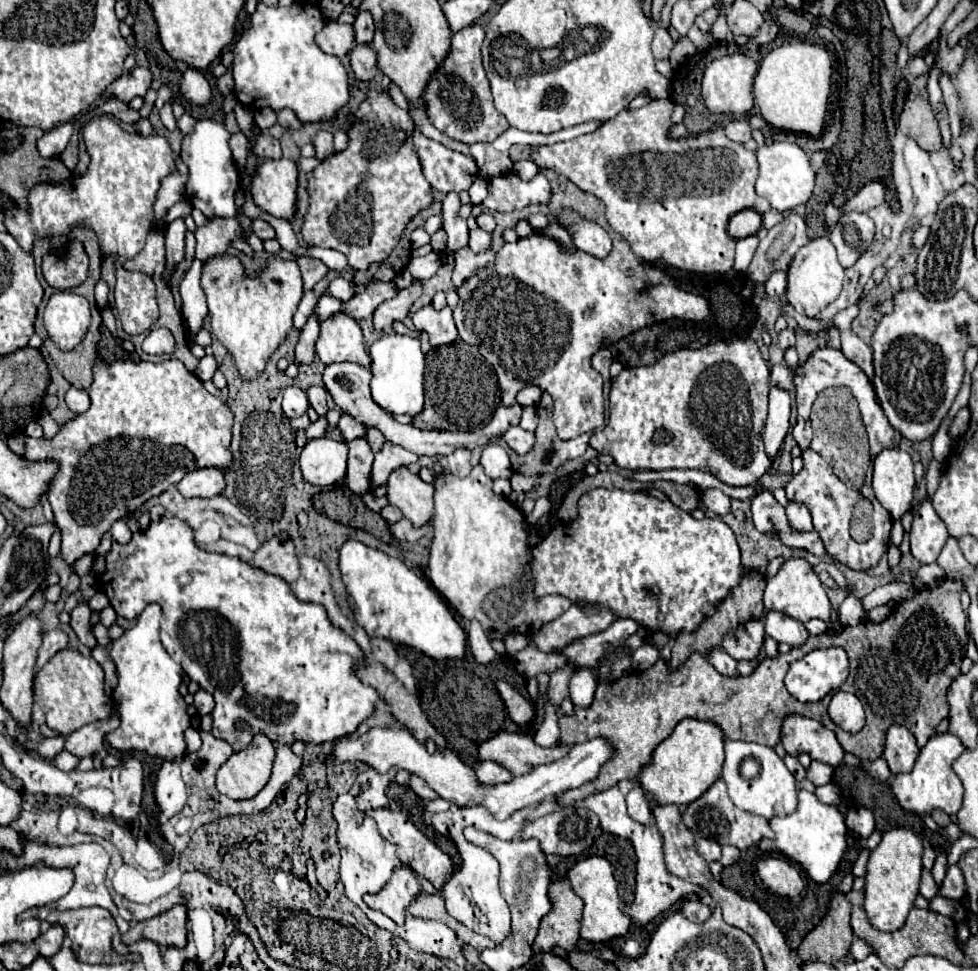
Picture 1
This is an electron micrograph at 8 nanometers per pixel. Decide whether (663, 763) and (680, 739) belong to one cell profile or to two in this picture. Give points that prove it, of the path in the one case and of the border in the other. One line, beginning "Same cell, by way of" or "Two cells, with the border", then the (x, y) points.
Same cell, by way of (675, 753)

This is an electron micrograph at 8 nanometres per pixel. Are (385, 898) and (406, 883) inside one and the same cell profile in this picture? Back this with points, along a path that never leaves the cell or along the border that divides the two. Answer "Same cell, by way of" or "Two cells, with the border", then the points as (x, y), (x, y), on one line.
Same cell, by way of (395, 886)

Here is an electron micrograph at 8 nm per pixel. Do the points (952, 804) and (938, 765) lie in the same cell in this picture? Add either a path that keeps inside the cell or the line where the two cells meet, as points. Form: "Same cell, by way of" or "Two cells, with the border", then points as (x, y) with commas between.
Same cell, by way of (935, 798)

